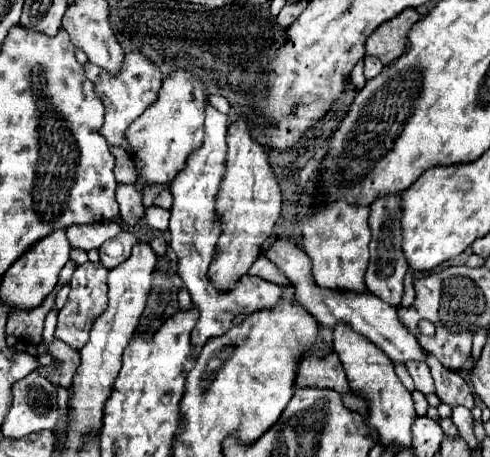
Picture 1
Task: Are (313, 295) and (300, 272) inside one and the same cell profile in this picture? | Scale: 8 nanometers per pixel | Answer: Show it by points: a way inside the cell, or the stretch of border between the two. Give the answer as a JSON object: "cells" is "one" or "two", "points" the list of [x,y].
{"cells":"one","points":[[304,285]]}

